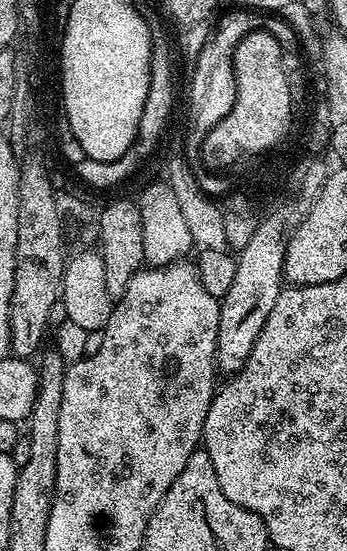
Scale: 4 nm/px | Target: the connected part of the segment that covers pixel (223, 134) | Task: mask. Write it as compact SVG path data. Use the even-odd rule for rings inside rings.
M254 30L247 33L238 43L234 54L235 102L231 110L206 134L201 146L201 160L204 165L220 170L224 164L236 165L244 152L257 152L265 144L273 144L281 128L285 128L285 116L289 116L289 91L285 89L285 76L281 76L281 56L277 56L277 44L269 40L269 32Z

